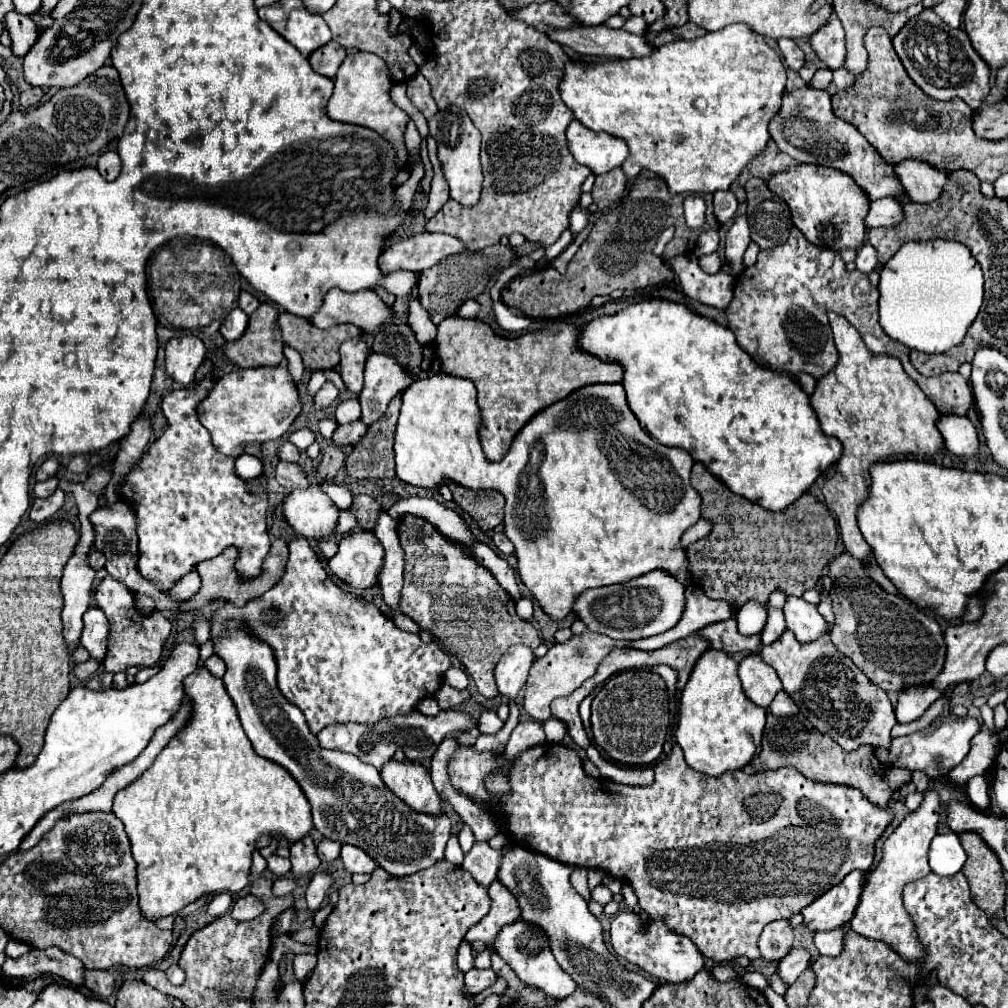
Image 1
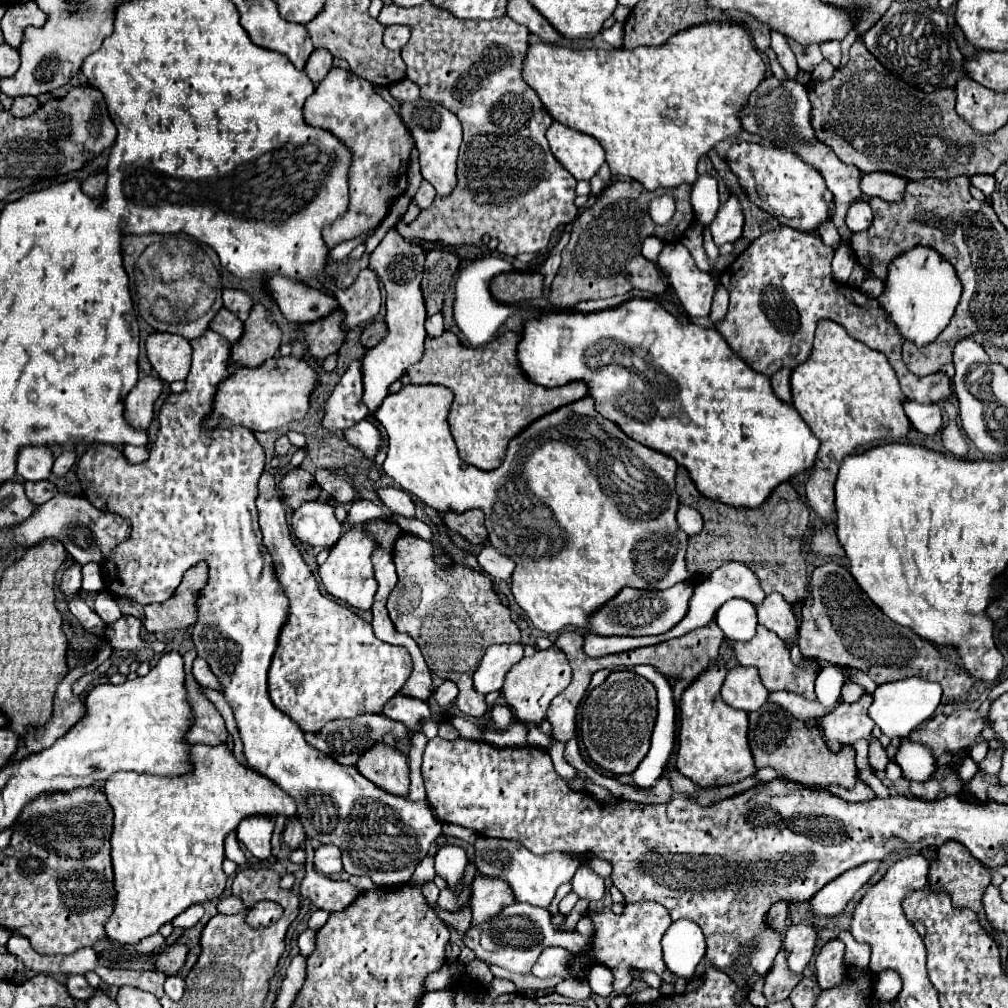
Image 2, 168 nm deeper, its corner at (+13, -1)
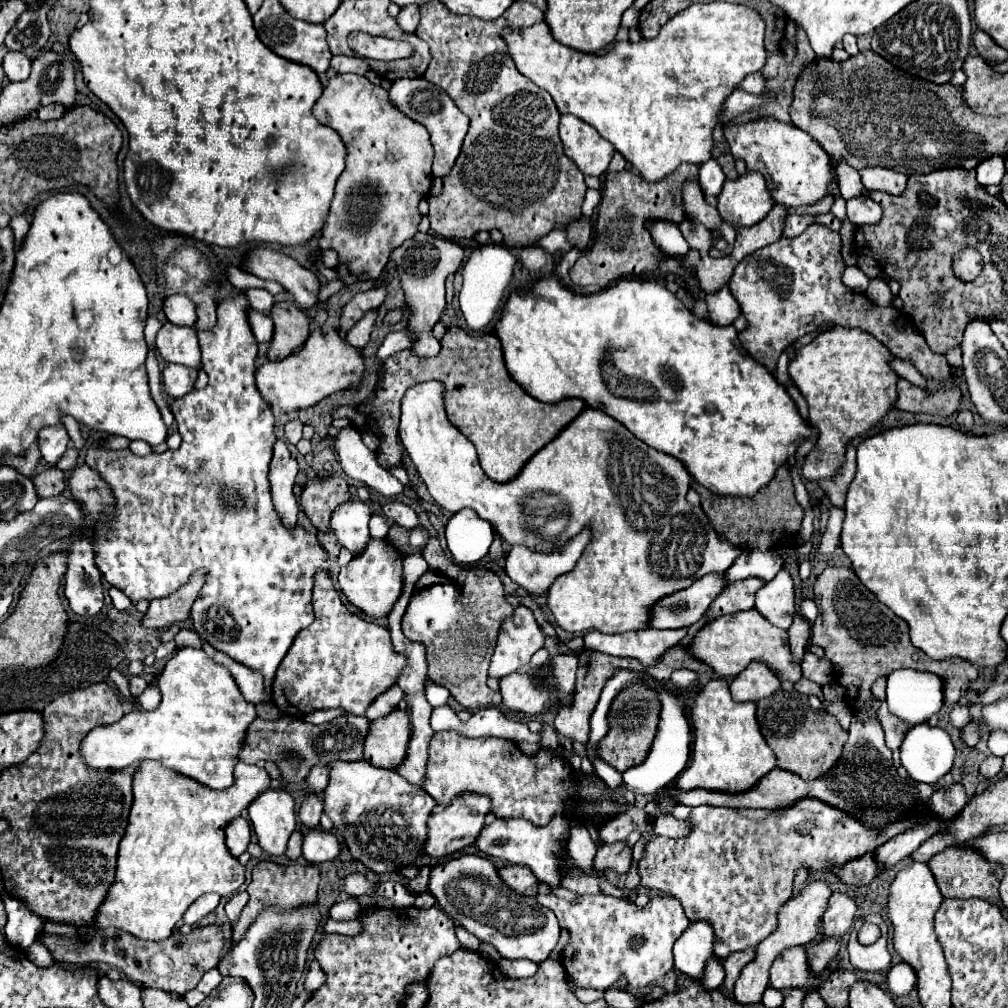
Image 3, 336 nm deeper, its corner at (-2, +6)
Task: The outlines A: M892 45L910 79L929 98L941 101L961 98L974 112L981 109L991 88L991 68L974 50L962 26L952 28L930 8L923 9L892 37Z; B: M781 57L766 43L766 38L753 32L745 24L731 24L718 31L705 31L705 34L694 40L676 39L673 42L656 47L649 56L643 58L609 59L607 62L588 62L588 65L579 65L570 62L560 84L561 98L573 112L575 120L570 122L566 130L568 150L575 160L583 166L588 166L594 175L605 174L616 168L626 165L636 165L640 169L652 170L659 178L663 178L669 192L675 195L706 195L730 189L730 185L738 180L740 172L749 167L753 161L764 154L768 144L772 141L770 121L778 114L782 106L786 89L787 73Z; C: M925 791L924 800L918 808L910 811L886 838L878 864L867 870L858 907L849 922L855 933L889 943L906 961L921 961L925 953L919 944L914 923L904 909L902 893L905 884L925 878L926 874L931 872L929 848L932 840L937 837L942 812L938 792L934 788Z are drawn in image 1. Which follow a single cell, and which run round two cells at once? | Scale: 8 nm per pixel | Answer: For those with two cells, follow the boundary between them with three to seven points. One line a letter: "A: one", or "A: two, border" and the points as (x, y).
A: one
B: two, border (575, 120), (596, 131), (606, 131), (619, 137), (629, 150), (625, 163)
C: one

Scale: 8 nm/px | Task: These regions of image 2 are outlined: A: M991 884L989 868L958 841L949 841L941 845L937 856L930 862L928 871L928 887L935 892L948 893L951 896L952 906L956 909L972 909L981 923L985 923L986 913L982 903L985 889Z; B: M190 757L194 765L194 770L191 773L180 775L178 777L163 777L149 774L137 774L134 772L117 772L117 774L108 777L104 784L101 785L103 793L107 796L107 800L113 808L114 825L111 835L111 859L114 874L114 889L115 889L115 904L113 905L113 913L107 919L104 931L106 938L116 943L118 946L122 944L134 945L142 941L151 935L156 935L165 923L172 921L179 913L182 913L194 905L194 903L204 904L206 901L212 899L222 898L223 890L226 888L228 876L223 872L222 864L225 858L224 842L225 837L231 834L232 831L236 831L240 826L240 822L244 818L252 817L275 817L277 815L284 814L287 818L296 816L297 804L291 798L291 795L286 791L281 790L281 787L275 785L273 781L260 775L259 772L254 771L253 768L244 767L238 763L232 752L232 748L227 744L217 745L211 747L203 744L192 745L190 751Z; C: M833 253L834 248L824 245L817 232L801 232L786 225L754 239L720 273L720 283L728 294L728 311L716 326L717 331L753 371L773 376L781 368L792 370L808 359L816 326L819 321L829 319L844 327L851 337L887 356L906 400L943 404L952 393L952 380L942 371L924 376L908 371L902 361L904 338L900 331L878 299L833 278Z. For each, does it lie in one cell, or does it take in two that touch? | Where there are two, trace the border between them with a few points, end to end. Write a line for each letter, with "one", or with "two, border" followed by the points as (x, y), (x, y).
A: one
B: one
C: one

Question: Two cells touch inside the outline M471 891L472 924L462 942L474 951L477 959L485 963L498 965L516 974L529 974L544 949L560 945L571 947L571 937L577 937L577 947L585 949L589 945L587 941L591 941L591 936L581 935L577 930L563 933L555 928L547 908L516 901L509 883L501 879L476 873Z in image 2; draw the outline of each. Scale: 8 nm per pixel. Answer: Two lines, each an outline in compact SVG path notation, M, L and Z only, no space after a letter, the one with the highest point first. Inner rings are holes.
M476 873L471 884L471 891L472 926L484 923L485 920L498 915L498 912L504 908L516 903L509 883L481 873Z
M516 901L511 907L504 908L498 912L498 915L485 920L484 923L476 926L469 925L462 942L464 946L474 951L477 959L485 963L498 965L516 974L529 974L544 949L560 945L571 947L571 937L577 937L577 947L587 949L589 945L587 941L591 941L591 936L581 935L577 930L572 932L563 933L555 928L547 908Z

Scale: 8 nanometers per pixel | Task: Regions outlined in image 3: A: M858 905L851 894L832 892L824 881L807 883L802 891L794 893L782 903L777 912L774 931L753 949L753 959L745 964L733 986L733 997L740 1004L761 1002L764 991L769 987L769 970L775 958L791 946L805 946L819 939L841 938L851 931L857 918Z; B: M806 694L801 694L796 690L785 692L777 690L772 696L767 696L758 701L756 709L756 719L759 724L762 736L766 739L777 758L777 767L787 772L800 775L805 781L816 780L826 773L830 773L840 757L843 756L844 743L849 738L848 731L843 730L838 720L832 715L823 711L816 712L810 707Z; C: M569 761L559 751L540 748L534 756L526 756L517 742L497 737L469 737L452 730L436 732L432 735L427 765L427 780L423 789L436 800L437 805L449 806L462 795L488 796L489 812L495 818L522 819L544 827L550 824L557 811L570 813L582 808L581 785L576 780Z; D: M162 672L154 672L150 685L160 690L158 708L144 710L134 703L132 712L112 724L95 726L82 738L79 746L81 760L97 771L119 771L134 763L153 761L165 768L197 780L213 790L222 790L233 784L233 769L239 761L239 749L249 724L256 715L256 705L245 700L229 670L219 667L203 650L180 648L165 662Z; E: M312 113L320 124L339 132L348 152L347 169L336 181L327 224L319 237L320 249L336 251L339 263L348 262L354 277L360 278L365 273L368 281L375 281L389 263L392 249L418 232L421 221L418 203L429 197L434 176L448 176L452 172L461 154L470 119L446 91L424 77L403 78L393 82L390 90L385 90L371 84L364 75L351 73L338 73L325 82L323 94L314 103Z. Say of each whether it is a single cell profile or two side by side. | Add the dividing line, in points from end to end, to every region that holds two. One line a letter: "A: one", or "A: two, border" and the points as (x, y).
A: two, border (833, 892), (827, 899), (821, 915), (818, 928), (818, 936), (820, 938)
B: one
C: one
D: one
E: two, border (389, 90), (389, 101), (427, 130), (432, 146), (430, 168), (433, 176)

